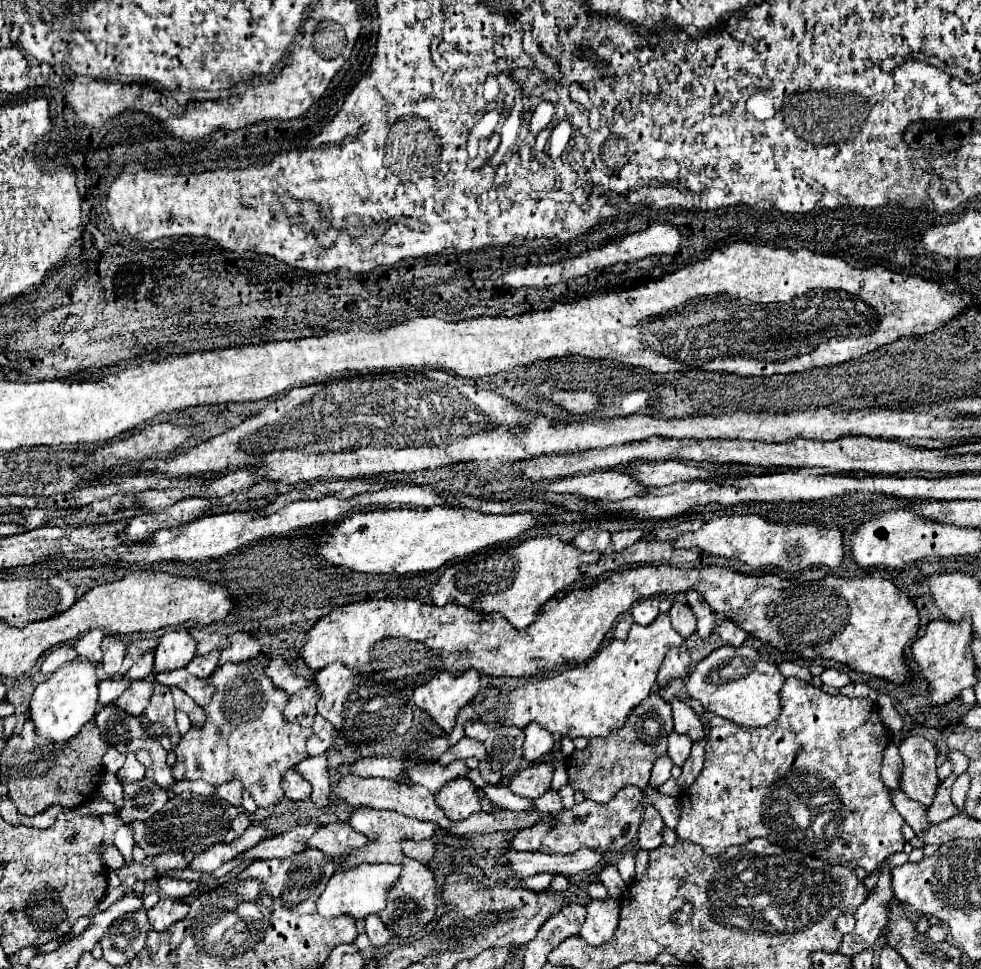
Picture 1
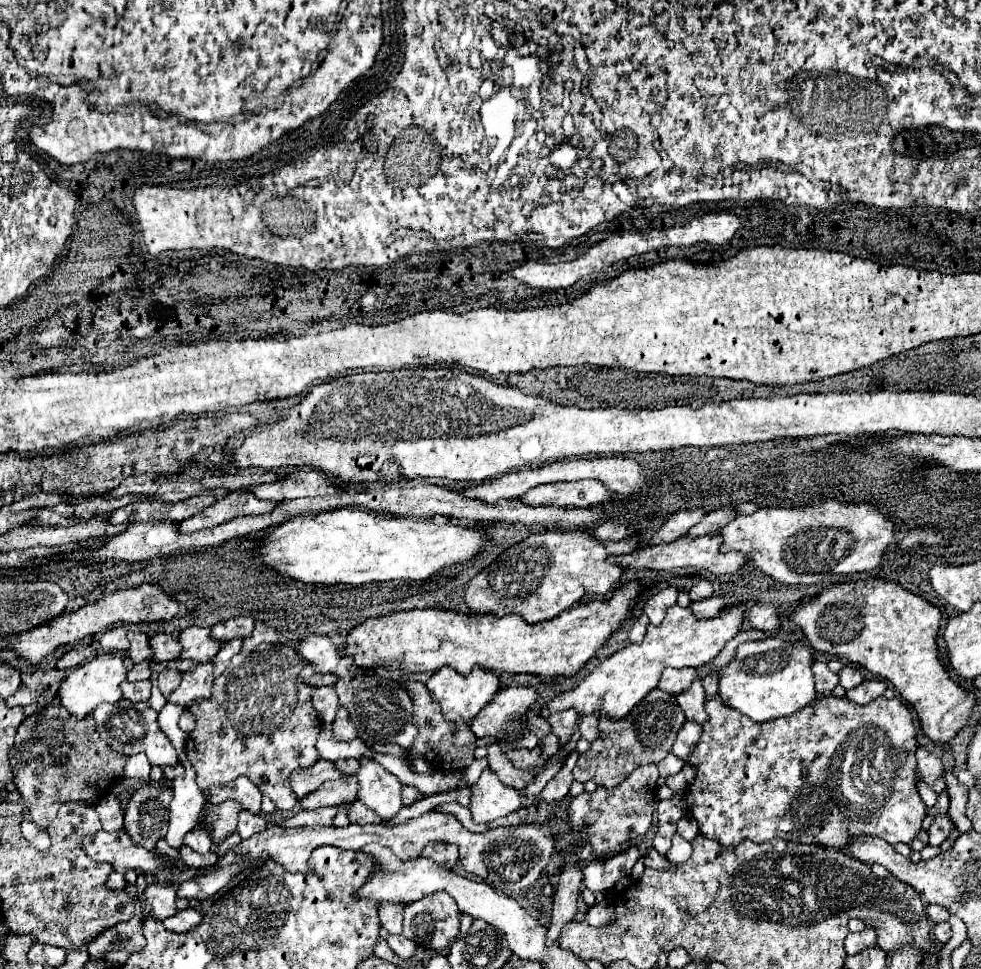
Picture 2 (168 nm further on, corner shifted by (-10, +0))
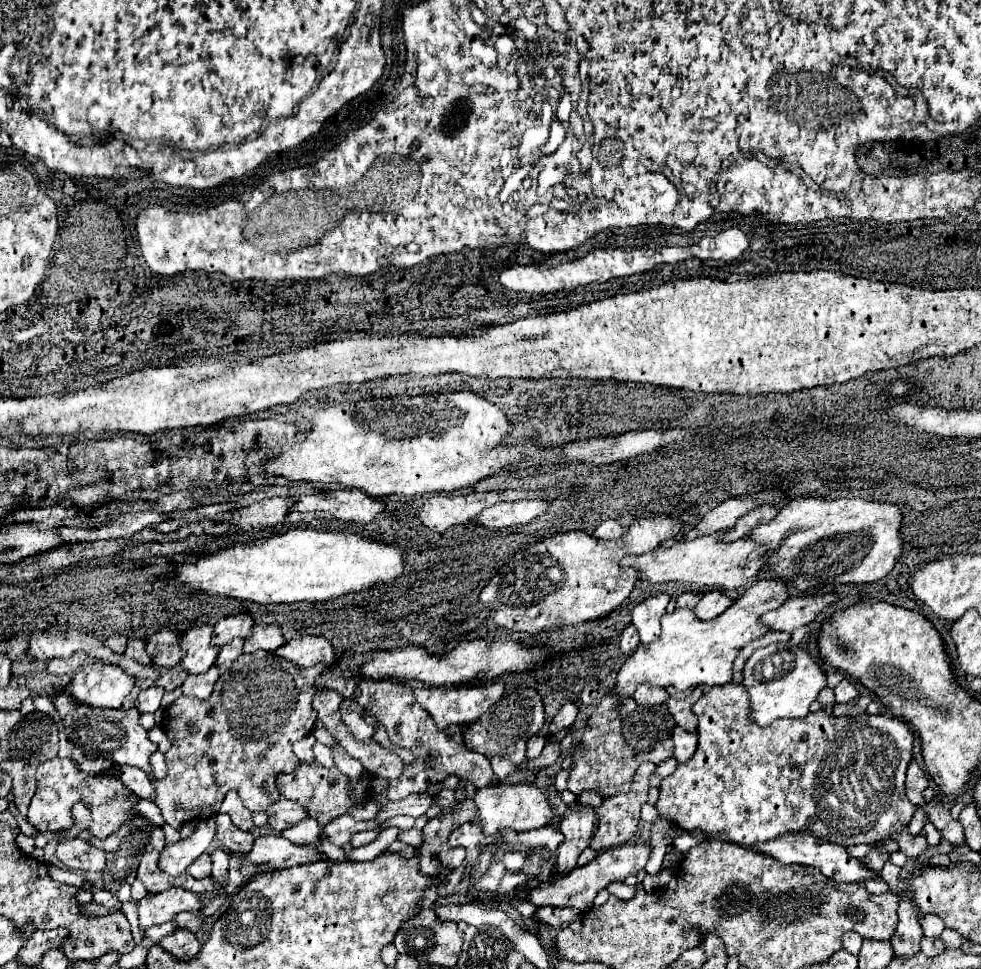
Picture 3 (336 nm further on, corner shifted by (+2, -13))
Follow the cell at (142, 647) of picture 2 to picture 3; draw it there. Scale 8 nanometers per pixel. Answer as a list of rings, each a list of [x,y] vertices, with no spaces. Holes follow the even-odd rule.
[[[133,638],[133,640],[129,640],[125,654],[131,656],[133,660],[137,660],[139,664],[145,664],[145,666],[151,664],[151,656],[149,656],[147,650],[145,650],[145,640],[141,640],[141,638]]]

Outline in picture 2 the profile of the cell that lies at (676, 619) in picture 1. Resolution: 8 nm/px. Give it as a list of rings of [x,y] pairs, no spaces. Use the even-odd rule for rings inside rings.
[[[713,595],[713,599],[703,599],[703,601],[695,601],[689,607],[693,611],[693,615],[697,619],[711,619],[715,615],[719,615],[719,609],[723,609],[723,599],[721,595]]]

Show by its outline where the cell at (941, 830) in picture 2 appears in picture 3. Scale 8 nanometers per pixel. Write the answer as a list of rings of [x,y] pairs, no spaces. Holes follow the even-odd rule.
[[[903,828],[901,832],[891,834],[891,840],[895,840],[895,842],[899,844],[899,850],[901,850],[905,856],[909,856],[909,858],[919,856],[919,854],[927,848],[927,840],[925,840],[925,836],[921,836],[921,834],[913,836],[913,834],[909,834],[907,828]]]

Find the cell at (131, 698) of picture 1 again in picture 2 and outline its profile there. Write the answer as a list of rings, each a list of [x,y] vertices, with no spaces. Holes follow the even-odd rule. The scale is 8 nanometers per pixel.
[[[161,671],[157,675],[157,685],[159,685],[163,697],[169,697],[175,691],[175,687],[179,685],[179,681],[181,681],[179,671]]]

